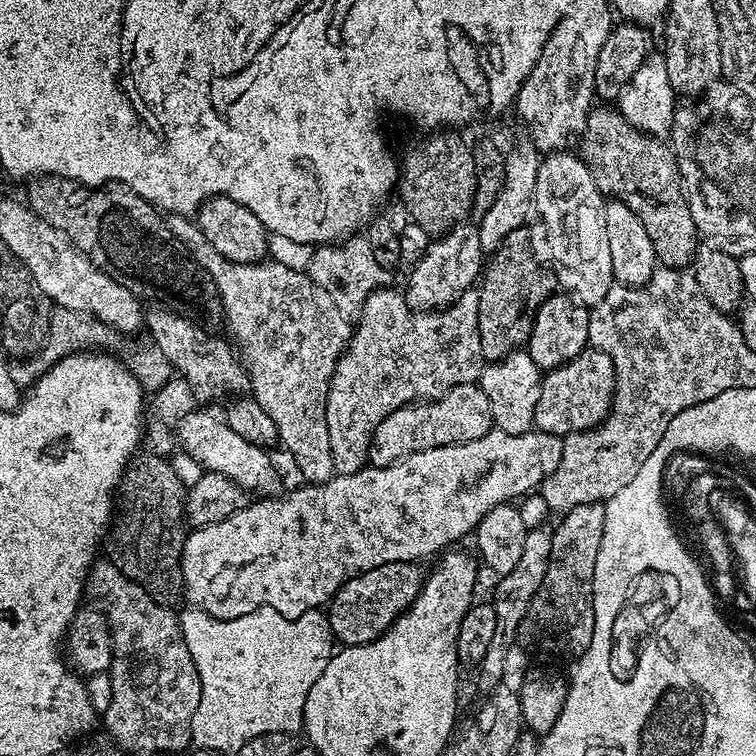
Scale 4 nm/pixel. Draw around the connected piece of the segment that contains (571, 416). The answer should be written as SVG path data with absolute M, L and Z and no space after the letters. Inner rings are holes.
M587 347L570 362L551 369L541 379L538 402L534 410L534 425L539 431L549 432L558 437L565 437L570 432L585 432L587 428L594 428L597 424L603 424L612 408L612 397L616 394L616 375L614 374L614 362L610 354L606 354L601 348Z

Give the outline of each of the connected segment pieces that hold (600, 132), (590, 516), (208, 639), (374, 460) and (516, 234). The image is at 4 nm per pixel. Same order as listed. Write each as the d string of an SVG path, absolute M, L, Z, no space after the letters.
M616 106L593 107L588 114L586 126L578 137L578 143L578 155L590 170L590 178L594 178L598 190L605 197L621 200L630 206L630 210L634 210L634 214L638 214L638 218L642 218L642 226L646 226L646 234L650 234L650 242L654 242L657 261L665 268L687 269L696 254L698 233L688 200L684 196L684 187L680 184L680 171L671 147L663 139L635 129Z
M579 504L568 509L559 519L560 525L551 529L550 562L546 566L542 586L538 586L538 594L534 594L530 602L530 610L526 618L522 618L522 626L518 626L516 638L519 647L533 648L534 651L545 652L548 656L579 658L598 636L594 628L592 587L594 586L594 562L598 562L598 546L602 546L602 530L606 522L604 504Z
M191 606L185 609L179 613L180 634L201 679L201 697L190 722L191 743L196 748L214 750L217 754L235 754L243 744L250 742L250 738L258 738L262 734L299 733L304 726L306 694L310 694L310 686L322 678L326 662L334 655L334 637L327 615L313 610L296 620L288 620L278 614L278 610L260 608L256 612L242 614L242 618L219 620Z
M479 383L456 384L449 392L445 392L443 396L438 396L431 402L413 402L405 408L399 408L390 413L374 430L372 444L368 447L368 459L371 467L386 468L389 464L398 462L407 453L430 450L438 446L465 444L482 438L487 432L491 432L493 427L490 400L486 398L486 394L482 394Z
M527 227L510 230L506 238L491 253L490 259L482 269L482 279L478 284L480 301L478 302L478 334L482 338L482 354L485 361L503 360L511 352L521 351L530 338L532 323L538 306L557 291L556 275L545 265L544 261L532 249L532 234Z

